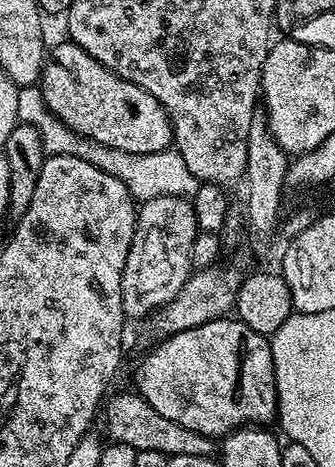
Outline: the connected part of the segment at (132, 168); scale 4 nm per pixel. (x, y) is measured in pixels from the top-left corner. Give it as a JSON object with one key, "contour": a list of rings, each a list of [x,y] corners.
{"contour":[[[38,84],[25,85],[19,89],[17,99],[19,121],[25,125],[32,125],[41,135],[44,154],[56,157],[64,153],[77,159],[85,159],[85,163],[93,163],[101,171],[121,179],[127,184],[132,198],[142,203],[149,199],[157,199],[161,195],[188,198],[193,191],[193,178],[189,167],[185,167],[185,159],[174,148],[166,149],[160,153],[137,155],[129,151],[121,151],[117,147],[105,147],[105,143],[97,143],[93,139],[74,133],[61,118],[55,116],[43,102],[43,91]]]}

